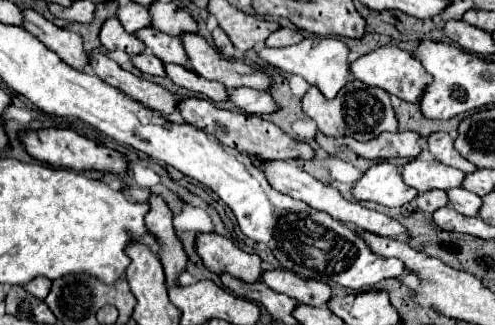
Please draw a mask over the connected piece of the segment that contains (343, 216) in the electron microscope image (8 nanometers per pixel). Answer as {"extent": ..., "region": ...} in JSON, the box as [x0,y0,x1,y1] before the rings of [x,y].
{"extent":[251,157,407,237],"region":[[[253,157],[251,161],[253,161],[253,165],[257,165],[257,167],[265,173],[267,181],[269,181],[277,191],[281,191],[281,193],[285,193],[285,195],[291,195],[293,199],[305,201],[309,207],[319,209],[319,211],[325,211],[325,213],[329,213],[329,215],[331,215],[333,219],[337,219],[337,221],[357,225],[357,229],[365,229],[365,231],[371,231],[371,233],[383,235],[383,237],[399,237],[399,235],[407,233],[405,227],[401,227],[395,219],[387,217],[387,215],[381,215],[381,213],[377,213],[377,211],[369,211],[369,209],[361,207],[359,203],[353,203],[353,201],[343,199],[343,195],[341,195],[337,189],[333,189],[331,185],[325,185],[325,183],[317,181],[315,177],[311,177],[309,173],[305,173],[301,167],[293,165],[291,161],[257,161],[255,157]]]}

